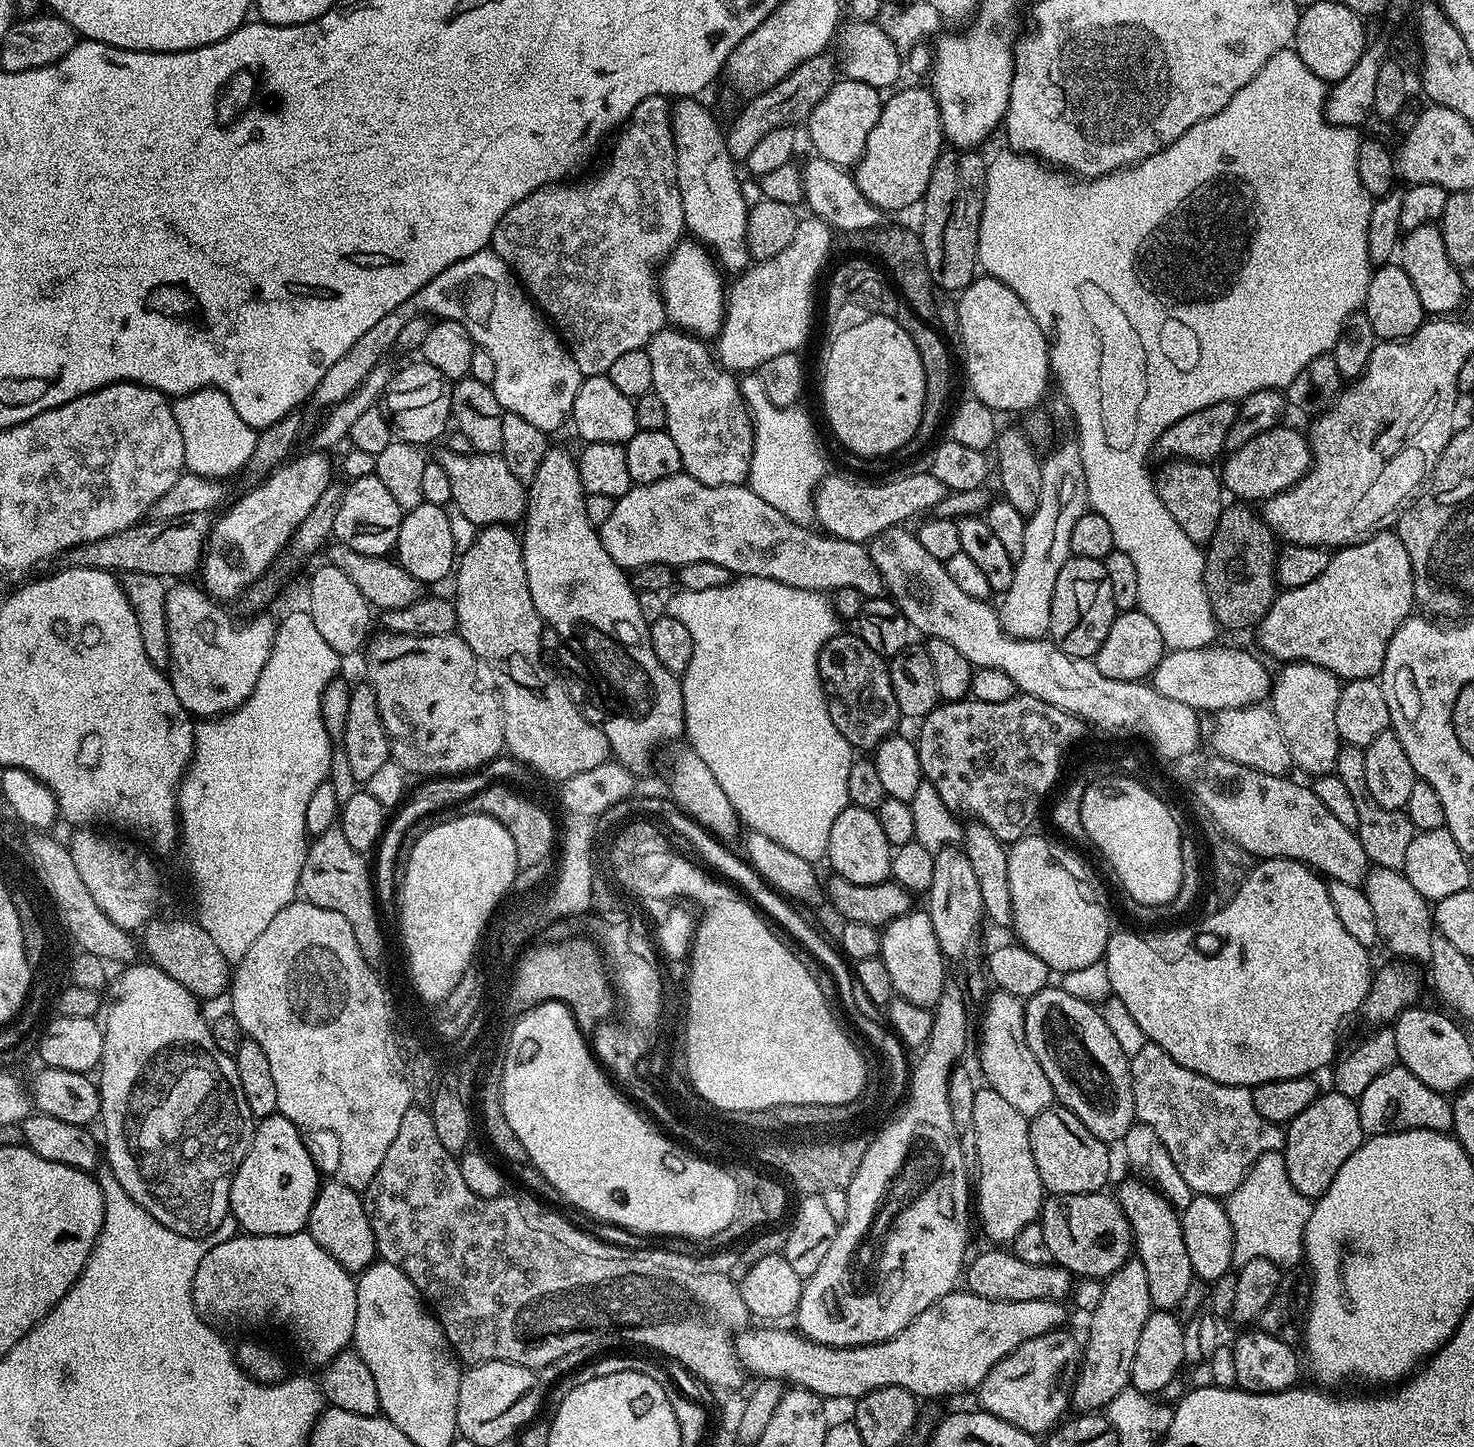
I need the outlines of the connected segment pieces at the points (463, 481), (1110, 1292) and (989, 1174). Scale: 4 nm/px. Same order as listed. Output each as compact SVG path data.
M440 446L434 456L435 463L446 470L450 477L452 503L458 506L460 516L475 526L506 524L509 526L523 521L526 515L526 484L510 474L503 455L473 451L468 454L456 454L445 446Z
M1129 1258L1113 1276L1104 1280L1104 1293L1098 1310L1090 1313L1092 1320L1088 1324L1088 1345L1083 1345L1082 1360L1084 1365L1080 1368L1080 1381L1072 1392L1072 1404L1075 1411L1080 1414L1092 1414L1097 1410L1107 1409L1108 1403L1122 1390L1132 1383L1132 1367L1134 1366L1134 1350L1138 1350L1138 1338L1142 1335L1142 1326L1146 1318L1150 1318L1153 1311L1152 1299L1150 1298L1150 1285L1147 1282L1146 1270L1138 1258Z
M977 1087L974 1094L974 1172L980 1177L974 1180L974 1208L980 1211L980 1224L985 1234L997 1240L1000 1246L1011 1242L1018 1230L1037 1223L1046 1199L1046 1189L1030 1150L1029 1123L1029 1117L1018 1114L1018 1110L992 1087Z

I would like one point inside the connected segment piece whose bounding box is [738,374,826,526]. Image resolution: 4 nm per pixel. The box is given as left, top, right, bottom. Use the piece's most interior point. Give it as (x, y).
(787, 464)

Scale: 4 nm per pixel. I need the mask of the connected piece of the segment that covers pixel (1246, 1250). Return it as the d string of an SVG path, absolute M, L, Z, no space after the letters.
M1283 1151L1267 1152L1252 1163L1252 1169L1246 1174L1244 1181L1226 1197L1226 1207L1233 1227L1233 1256L1237 1265L1250 1262L1254 1258L1266 1258L1274 1262L1281 1270L1288 1270L1291 1264L1304 1260L1304 1231L1310 1222L1313 1201L1309 1197L1298 1194L1290 1182L1290 1174L1286 1174L1286 1162Z

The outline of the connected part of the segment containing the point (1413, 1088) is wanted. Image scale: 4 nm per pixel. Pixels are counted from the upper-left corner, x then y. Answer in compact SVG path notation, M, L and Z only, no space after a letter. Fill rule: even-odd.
M1397 1066L1386 1070L1358 1098L1360 1121L1365 1137L1385 1136L1387 1132L1409 1132L1410 1130L1434 1130L1452 1132L1454 1114L1452 1101L1438 1090L1430 1090L1426 1082L1414 1078L1410 1070Z

